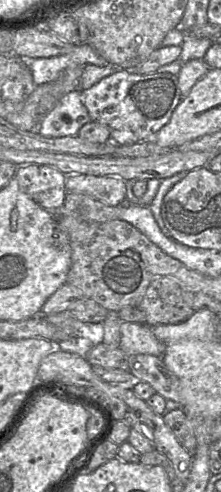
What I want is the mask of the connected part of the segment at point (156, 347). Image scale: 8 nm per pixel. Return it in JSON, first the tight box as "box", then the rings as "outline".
{"box":[119,321,165,358],"outline":[[[123,321],[120,332],[119,348],[127,357],[149,354],[162,358],[165,344],[155,337],[153,329],[147,324]]]}

